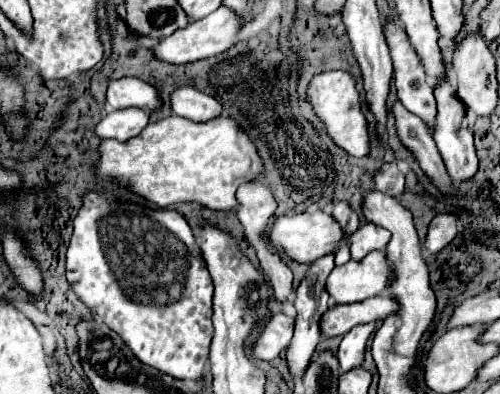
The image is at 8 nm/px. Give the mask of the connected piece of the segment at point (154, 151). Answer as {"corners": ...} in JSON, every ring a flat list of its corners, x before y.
{"corners":[[227,113,205,123,193,123,185,117,169,115,149,123,141,135,125,143,117,139,103,141,99,151,101,157,95,163,99,175,109,175,129,185,135,193,157,207,195,201,215,211,237,209,237,187,263,179,265,175,263,159,259,157,255,143]]}

